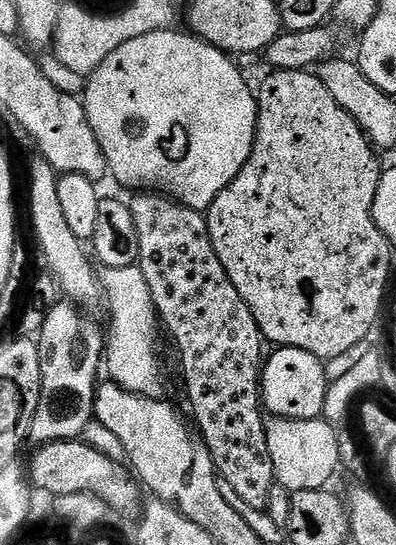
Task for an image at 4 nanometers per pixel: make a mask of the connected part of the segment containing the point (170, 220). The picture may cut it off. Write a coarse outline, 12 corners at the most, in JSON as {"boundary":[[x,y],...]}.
{"boundary":[[133,195],[139,274],[199,438],[251,507],[274,486],[260,326],[207,218]]}

